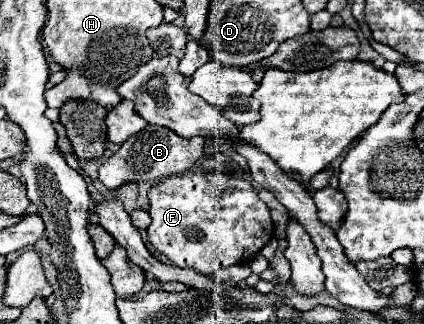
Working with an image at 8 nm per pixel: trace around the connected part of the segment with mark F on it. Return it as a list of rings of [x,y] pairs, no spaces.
[[[186,172],[170,176],[148,190],[152,218],[148,226],[150,244],[180,268],[194,268],[202,274],[214,274],[226,266],[250,262],[274,236],[274,224],[268,206],[258,198],[258,186],[222,172]]]

